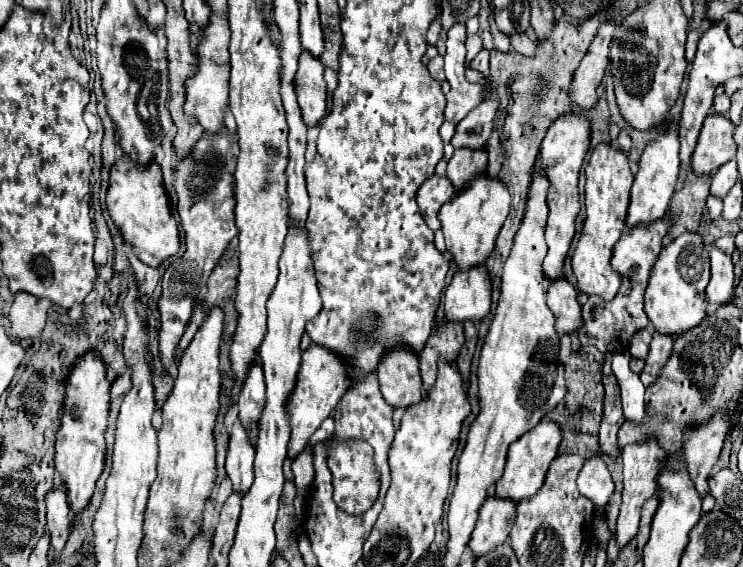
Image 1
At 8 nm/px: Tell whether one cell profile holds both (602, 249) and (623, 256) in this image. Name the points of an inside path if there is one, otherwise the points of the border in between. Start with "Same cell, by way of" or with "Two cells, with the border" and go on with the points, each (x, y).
Two cells, with the border (615, 295), (618, 293), (620, 287), (620, 275), (616, 272), (616, 269), (612, 268), (611, 259), (616, 242), (623, 236), (623, 233), (626, 232)

